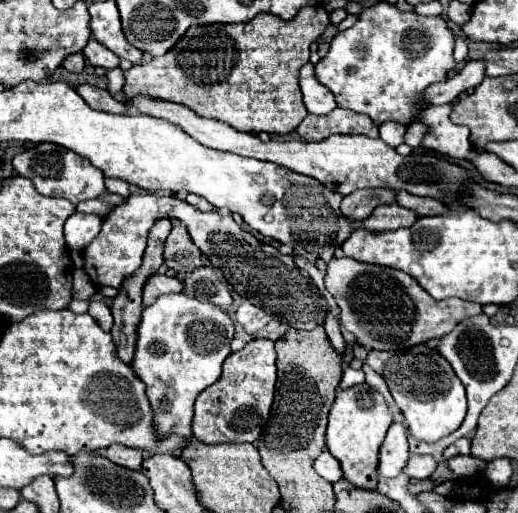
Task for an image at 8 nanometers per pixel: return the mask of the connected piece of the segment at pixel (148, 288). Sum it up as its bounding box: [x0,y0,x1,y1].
[144,274,184,306]

